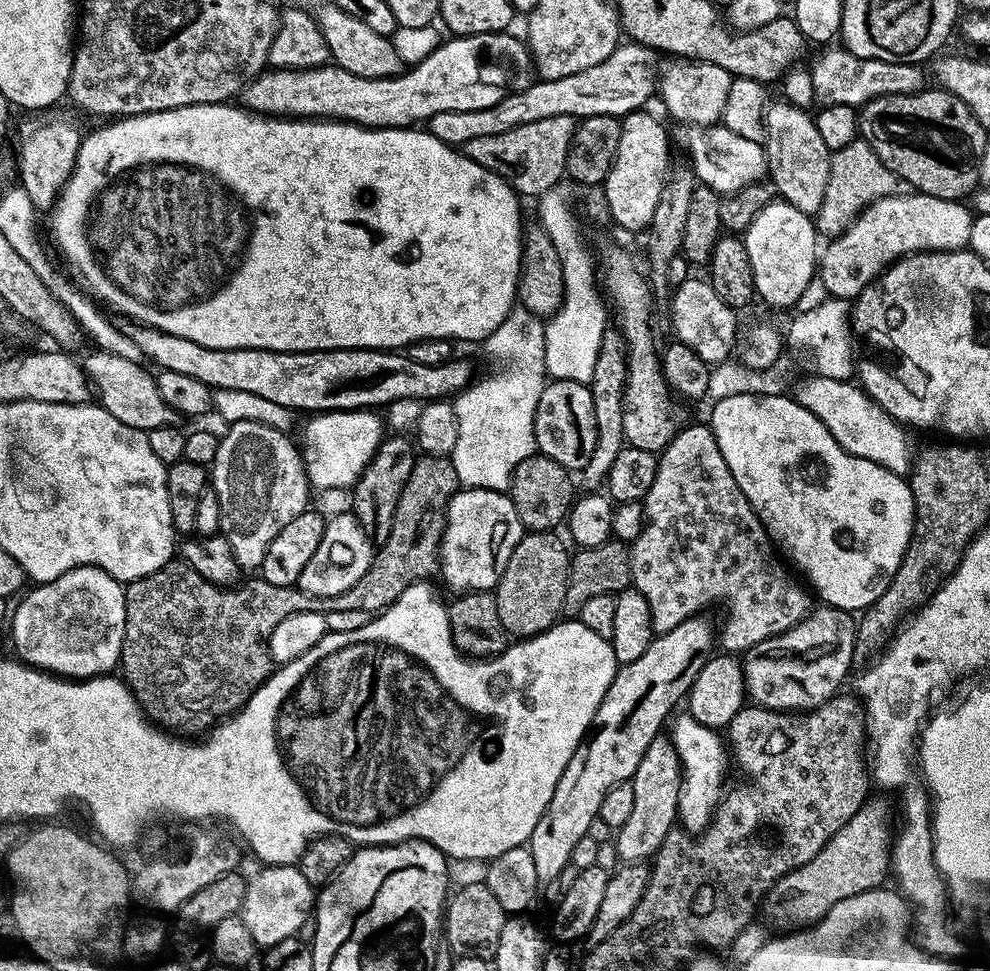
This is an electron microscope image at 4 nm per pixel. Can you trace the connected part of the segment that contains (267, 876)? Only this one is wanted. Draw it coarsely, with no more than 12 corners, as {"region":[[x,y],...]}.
{"region":[[290,864],[261,867],[244,907],[257,949],[309,923],[314,889]]}

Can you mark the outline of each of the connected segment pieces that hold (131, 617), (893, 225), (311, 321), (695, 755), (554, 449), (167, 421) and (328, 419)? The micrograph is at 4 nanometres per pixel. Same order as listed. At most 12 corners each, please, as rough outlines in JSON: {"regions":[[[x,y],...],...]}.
{"regions":[[[421,455],[337,596],[181,560],[129,581],[118,666],[182,736],[240,711],[300,612],[379,614],[437,571],[449,457]],[[912,190],[823,245],[818,280],[854,298],[910,252],[954,252],[974,219]],[[415,127],[85,135],[89,297],[211,348],[482,342],[517,193]],[[697,723],[676,744],[684,759],[678,820],[708,827],[722,796],[726,744]],[[545,383],[539,455],[579,473],[596,445],[591,387]],[[96,350],[82,360],[100,407],[143,432],[176,426],[143,363]],[[372,410],[304,428],[313,489],[351,489],[381,442]]]}

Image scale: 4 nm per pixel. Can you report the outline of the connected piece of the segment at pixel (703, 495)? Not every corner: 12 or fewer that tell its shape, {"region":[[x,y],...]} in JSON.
{"region":[[711,427],[656,461],[631,587],[656,634],[721,600],[743,654],[810,611]]}

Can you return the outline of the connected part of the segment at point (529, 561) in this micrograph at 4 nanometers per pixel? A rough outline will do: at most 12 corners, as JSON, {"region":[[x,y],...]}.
{"region":[[552,530],[514,546],[494,595],[509,637],[561,619],[570,552]]}

